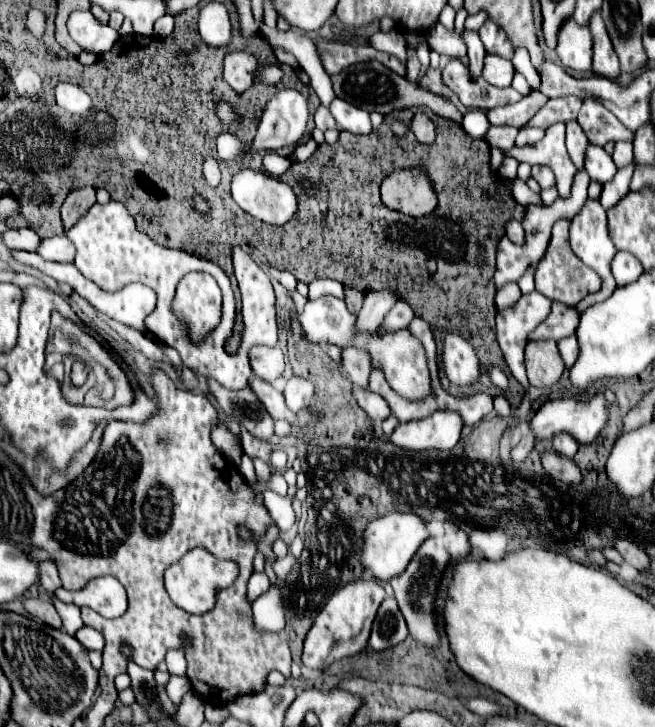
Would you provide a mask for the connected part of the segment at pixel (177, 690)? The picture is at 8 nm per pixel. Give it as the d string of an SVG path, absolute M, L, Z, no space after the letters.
M171 676L167 685L166 691L169 698L177 705L181 703L183 696L192 689L189 679L179 676Z

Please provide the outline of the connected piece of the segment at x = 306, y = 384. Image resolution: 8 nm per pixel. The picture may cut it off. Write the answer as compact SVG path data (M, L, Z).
M290 377L284 387L287 407L294 413L308 407L314 395L314 383L300 377Z

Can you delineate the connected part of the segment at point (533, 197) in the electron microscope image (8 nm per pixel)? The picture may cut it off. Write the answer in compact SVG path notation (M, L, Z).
M514 179L512 197L514 197L520 205L542 205L540 195L536 195L534 191L530 191L528 185L526 185L524 181L520 181L520 179Z

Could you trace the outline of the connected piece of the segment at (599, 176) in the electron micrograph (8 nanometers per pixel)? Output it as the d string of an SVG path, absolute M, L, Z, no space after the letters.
M590 143L588 149L586 149L584 167L586 167L590 179L594 179L594 181L598 181L602 185L608 183L616 173L616 165L614 165L612 157L604 151L604 147L598 147L594 143Z

